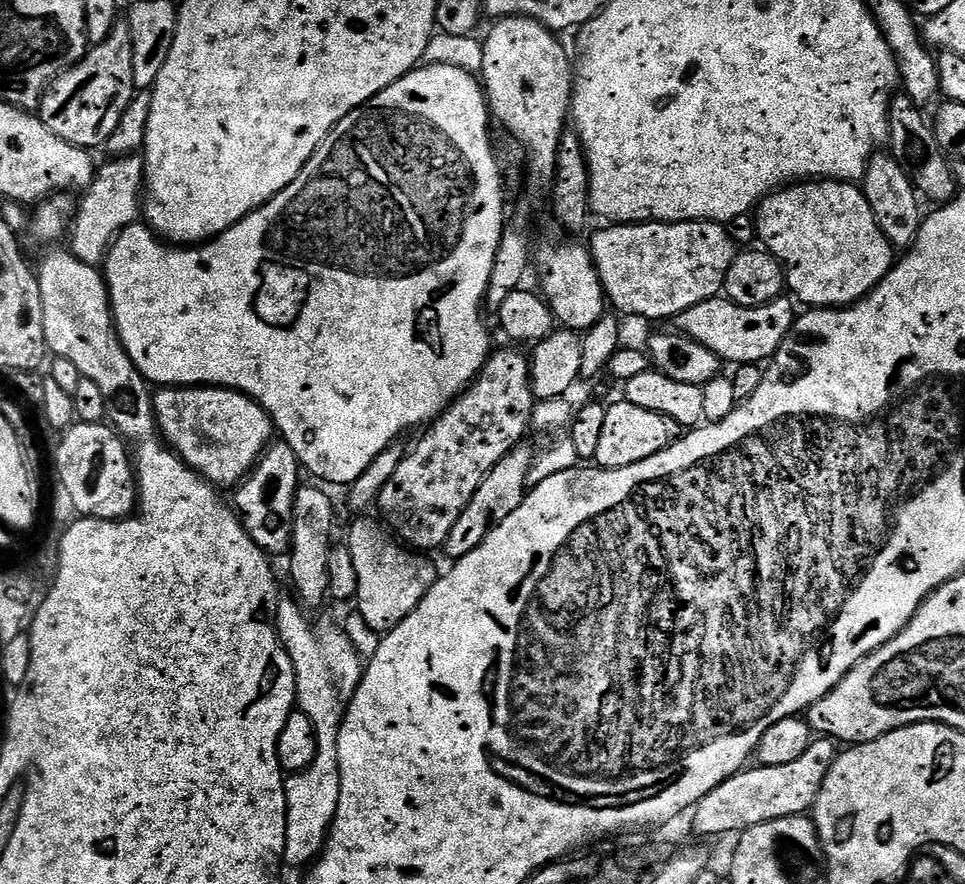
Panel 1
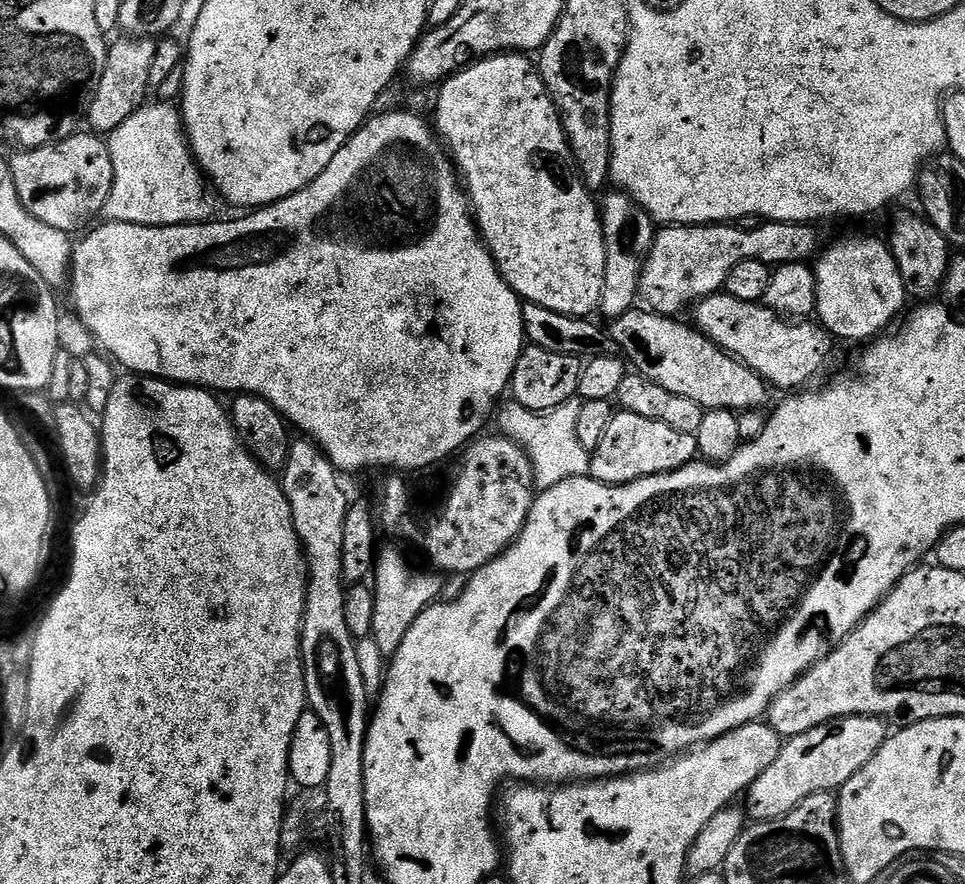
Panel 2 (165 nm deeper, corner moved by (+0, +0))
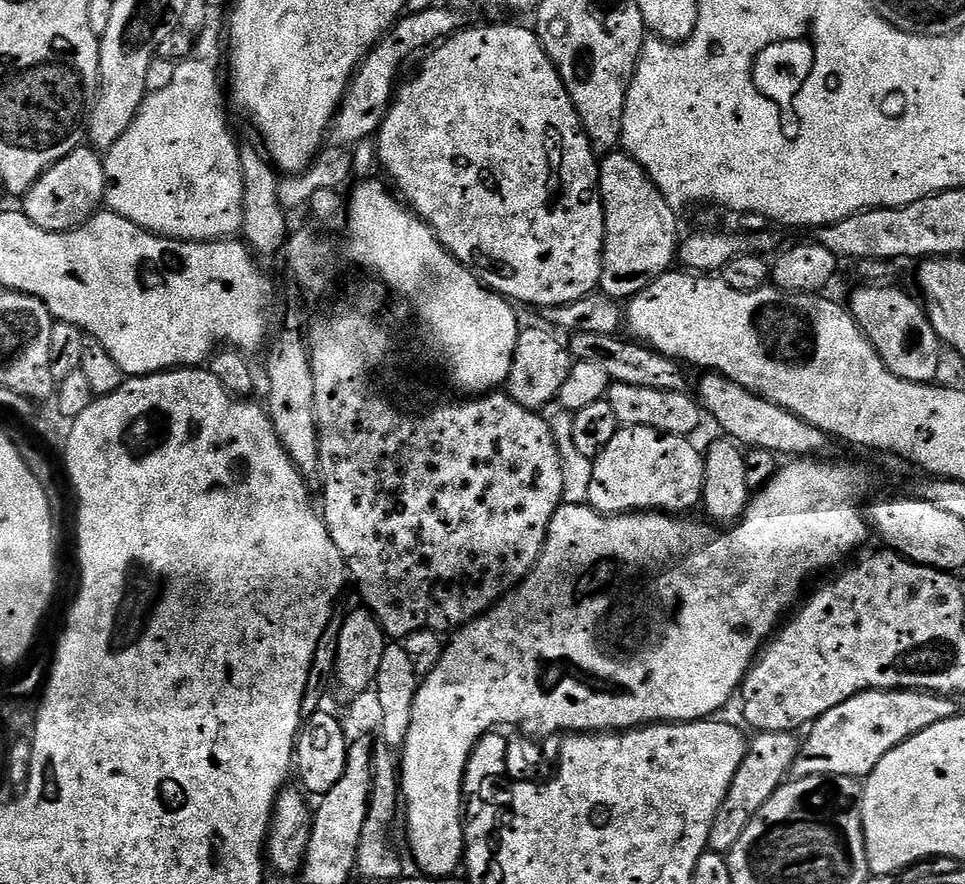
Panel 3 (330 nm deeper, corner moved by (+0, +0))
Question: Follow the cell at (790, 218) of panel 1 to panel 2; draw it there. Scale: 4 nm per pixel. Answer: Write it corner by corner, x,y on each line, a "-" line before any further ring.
852,236
849,240
836,240
826,248
814,264
819,323
837,341
871,342
887,333
897,323
896,315
905,311
906,301
902,274
898,274
898,262
894,262
891,247
872,236

